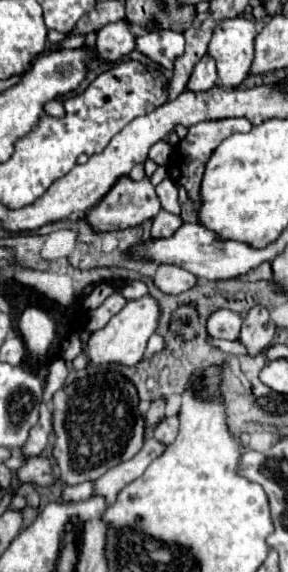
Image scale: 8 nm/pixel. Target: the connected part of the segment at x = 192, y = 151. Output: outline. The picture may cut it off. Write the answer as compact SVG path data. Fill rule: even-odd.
M225 118L225 120L213 120L213 122L201 122L201 124L195 124L193 128L189 128L189 134L185 140L181 140L173 152L171 152L171 160L169 160L169 176L175 184L183 186L189 194L189 198L193 202L199 200L199 186L201 186L201 178L203 178L203 170L205 170L205 164L207 160L211 158L211 154L215 152L215 148L225 140L229 138L231 134L237 134L237 132L249 132L253 128L253 124L245 118Z

